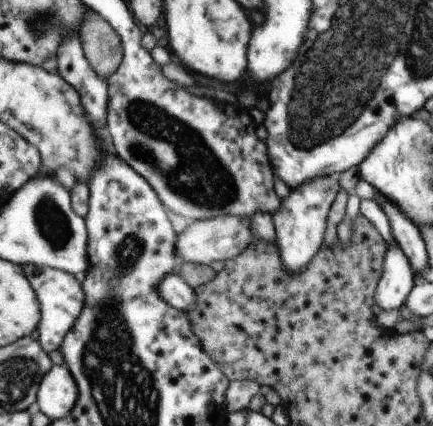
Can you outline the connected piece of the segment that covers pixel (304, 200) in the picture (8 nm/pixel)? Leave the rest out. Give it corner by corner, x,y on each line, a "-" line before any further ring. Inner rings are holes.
318,178
300,184
298,188
290,188
288,195
280,199
280,208
272,215
272,224
275,228
275,244
279,258
284,264
284,270
296,274
315,258
322,244
324,224
328,208
338,192
338,184
332,178

